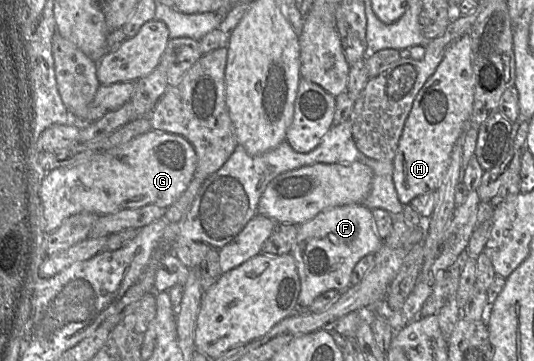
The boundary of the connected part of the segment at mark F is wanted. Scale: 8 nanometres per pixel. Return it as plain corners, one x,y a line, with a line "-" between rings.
363,204
334,207
301,224
291,250
300,278
298,302
301,308
308,309
316,297
328,290
345,292
352,285
352,271
357,262
367,255
374,255
382,245
383,240
377,235
372,212

